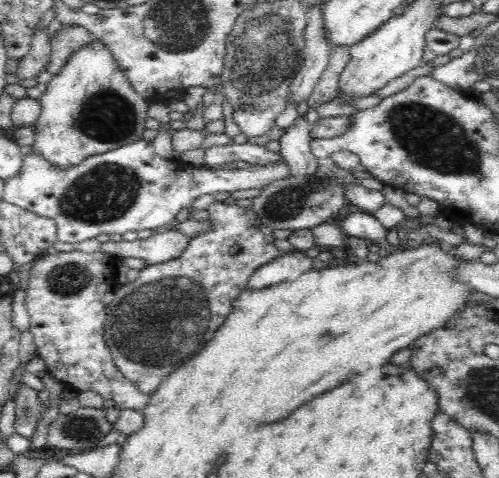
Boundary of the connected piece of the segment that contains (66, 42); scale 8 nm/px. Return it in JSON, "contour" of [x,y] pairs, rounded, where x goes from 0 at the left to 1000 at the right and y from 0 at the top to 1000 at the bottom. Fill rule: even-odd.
{"contour":[[[122,52],[104,77],[102,123],[94,132],[92,149],[102,157],[114,157],[118,149],[132,136],[134,123],[166,98],[166,94],[182,92],[186,77],[180,65],[156,52]]]}

